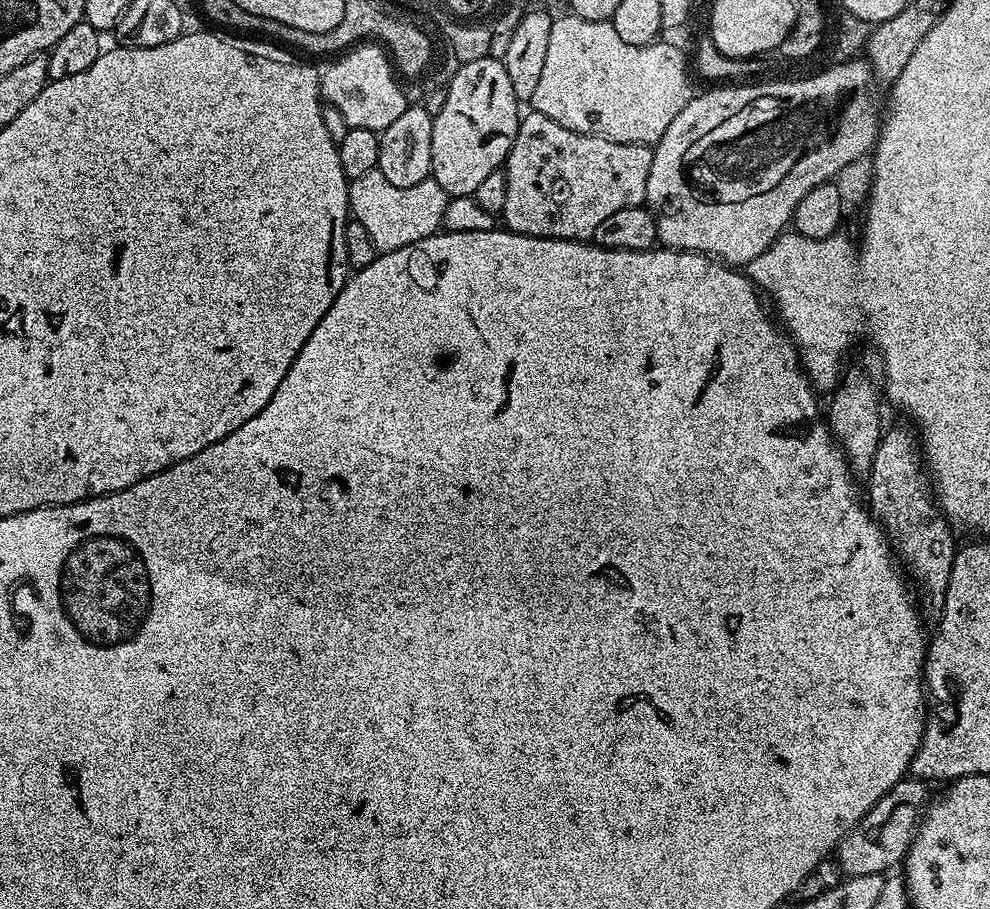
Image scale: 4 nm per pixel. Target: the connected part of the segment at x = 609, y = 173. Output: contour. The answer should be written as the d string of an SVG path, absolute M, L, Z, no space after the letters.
M528 110L520 117L514 146L502 169L506 178L506 206L502 224L509 232L534 238L591 241L594 230L617 210L639 208L644 204L646 178L650 178L652 148L647 144L610 142L590 134L566 130L554 118Z

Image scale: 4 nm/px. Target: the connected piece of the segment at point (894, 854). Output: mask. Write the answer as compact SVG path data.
M905 778L893 786L859 823L837 845L837 867L845 877L861 877L863 874L884 874L891 871L907 856L916 829L926 811L930 795L925 781Z

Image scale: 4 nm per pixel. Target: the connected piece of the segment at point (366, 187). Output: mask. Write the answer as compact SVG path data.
M379 170L362 174L362 178L351 181L348 186L351 219L362 222L362 227L366 234L370 234L370 242L374 242L377 253L393 252L427 236L435 236L441 231L449 199L446 190L442 190L436 180L429 178L403 188L386 182Z

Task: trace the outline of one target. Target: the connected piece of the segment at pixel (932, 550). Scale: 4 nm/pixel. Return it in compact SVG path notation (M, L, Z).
M911 427L908 428L892 428L889 432L887 429L881 435L872 469L866 477L866 504L914 584L916 579L915 587L918 592L920 587L929 610L932 614L939 614L944 609L944 595L950 582L950 570L956 557L958 540L952 537L953 525L941 513L934 499L934 488L930 483L930 473L917 433Z

